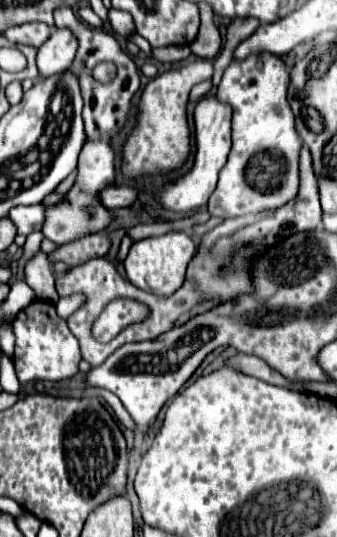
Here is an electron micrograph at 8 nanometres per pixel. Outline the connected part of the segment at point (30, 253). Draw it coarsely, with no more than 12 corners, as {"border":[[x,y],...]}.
{"border":[[31,233],[17,259],[17,281],[23,281],[26,262],[41,250],[44,236]]}

